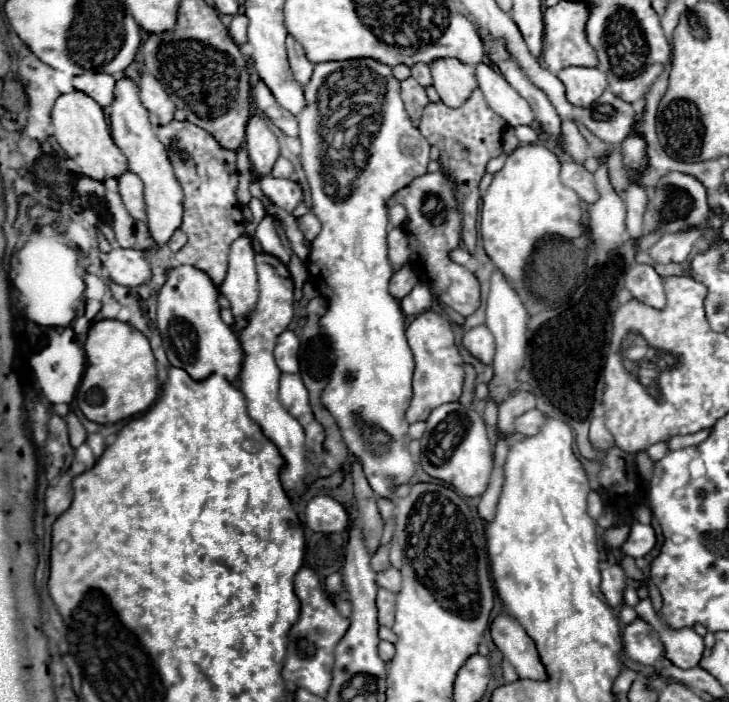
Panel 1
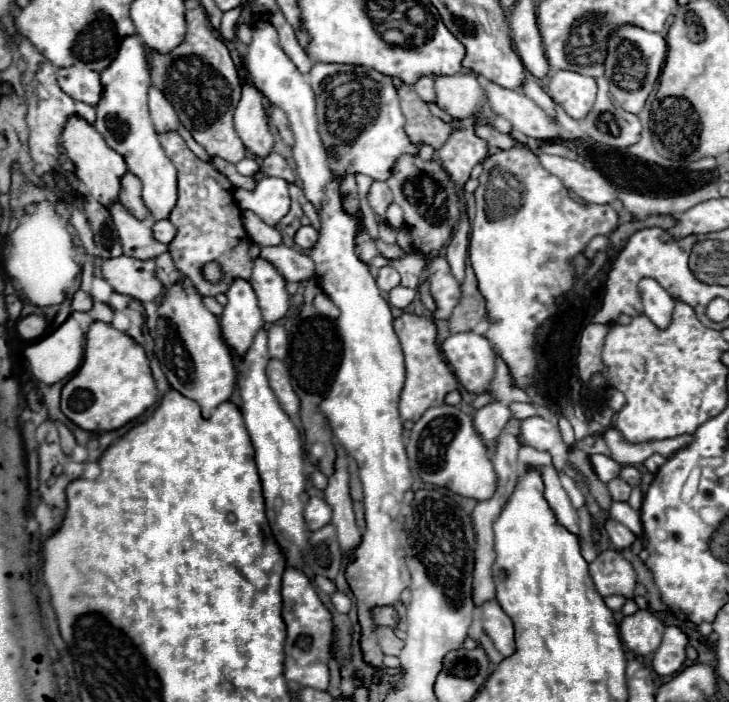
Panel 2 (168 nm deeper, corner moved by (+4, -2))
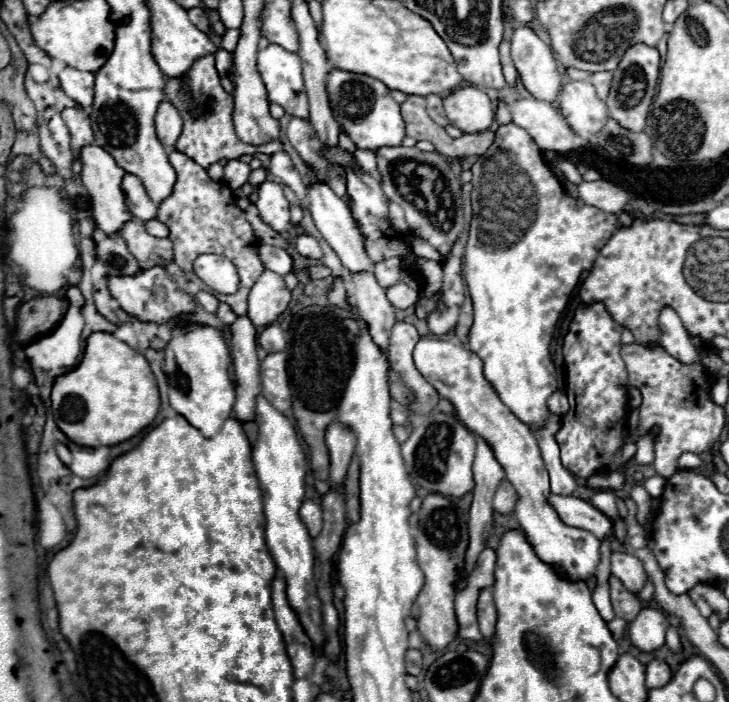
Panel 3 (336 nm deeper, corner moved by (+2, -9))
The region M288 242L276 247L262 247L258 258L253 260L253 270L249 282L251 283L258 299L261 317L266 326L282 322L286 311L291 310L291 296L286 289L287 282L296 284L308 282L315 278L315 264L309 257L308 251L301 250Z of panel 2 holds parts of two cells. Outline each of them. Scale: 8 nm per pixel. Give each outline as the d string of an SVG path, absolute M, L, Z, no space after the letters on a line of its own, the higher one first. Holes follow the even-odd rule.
M288 242L276 247L262 247L259 257L272 263L286 282L296 284L308 282L315 278L315 264L308 251L301 250Z
M258 257L253 260L249 282L258 299L261 317L266 326L282 322L286 311L291 310L291 296L286 289L286 279L272 263Z

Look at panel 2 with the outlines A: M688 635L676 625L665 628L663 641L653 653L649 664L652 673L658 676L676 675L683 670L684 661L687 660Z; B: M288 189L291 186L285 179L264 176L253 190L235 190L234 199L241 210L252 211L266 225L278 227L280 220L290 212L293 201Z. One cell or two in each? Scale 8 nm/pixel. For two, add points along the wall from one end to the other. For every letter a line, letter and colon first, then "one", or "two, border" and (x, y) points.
A: one
B: one

